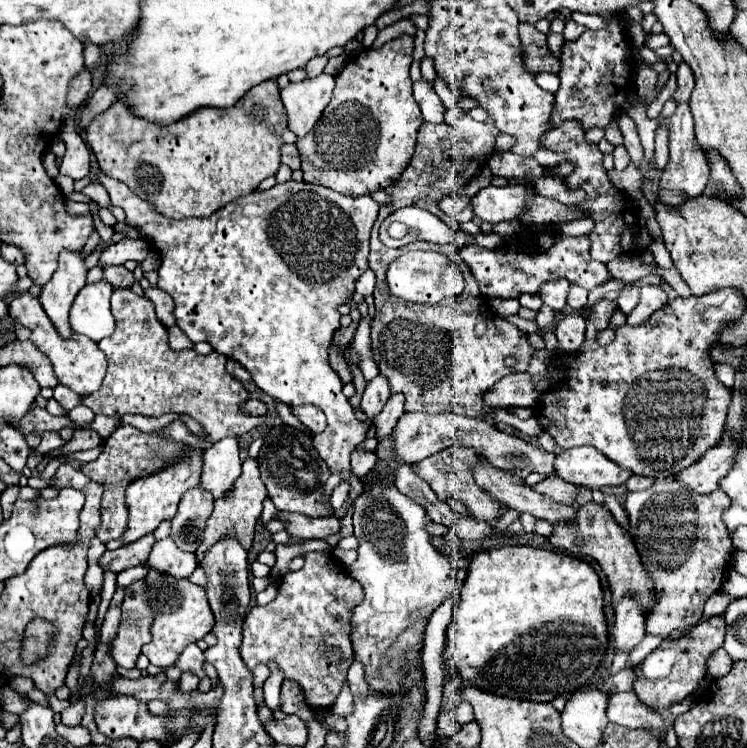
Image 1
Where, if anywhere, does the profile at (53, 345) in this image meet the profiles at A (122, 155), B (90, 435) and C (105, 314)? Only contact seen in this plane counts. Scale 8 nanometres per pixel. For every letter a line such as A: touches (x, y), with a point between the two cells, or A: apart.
A: apart
B: apart
C: touches (85, 335)

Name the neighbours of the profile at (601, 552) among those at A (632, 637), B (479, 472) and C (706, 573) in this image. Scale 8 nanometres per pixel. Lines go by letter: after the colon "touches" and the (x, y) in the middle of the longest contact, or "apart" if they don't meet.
A: touches (635, 598)
B: touches (569, 521)
C: touches (644, 567)

